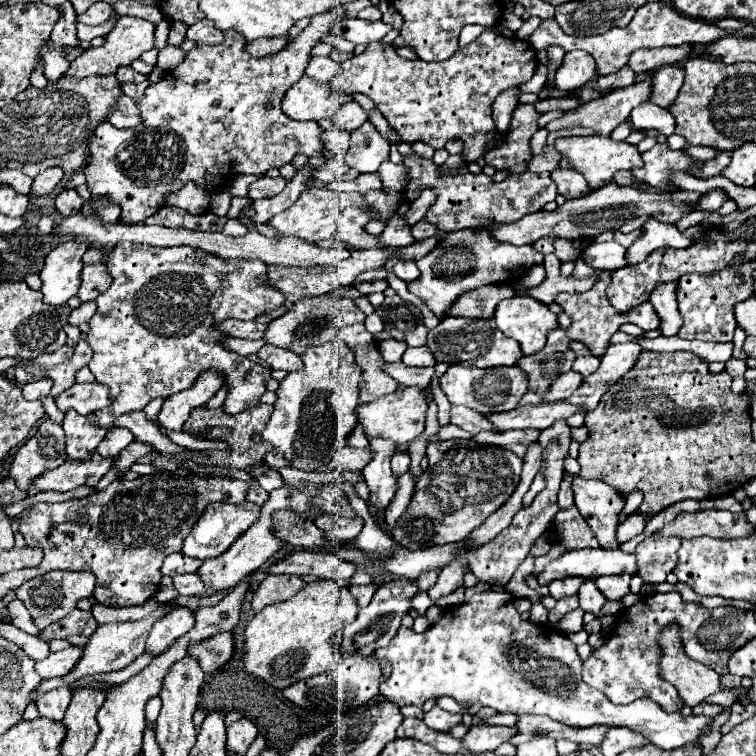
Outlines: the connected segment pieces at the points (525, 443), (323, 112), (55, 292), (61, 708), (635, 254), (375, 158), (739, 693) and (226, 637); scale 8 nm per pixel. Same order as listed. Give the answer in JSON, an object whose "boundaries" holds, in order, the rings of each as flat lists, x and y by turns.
{"boundaries":[[[526,428,526,430,506,430,506,432,478,432,474,440,478,444,494,444,504,450,510,450,518,457,523,458,528,446,538,440,540,430]],[[302,76,282,100,282,110,292,120,322,120,332,118,342,102,346,102,346,94,332,92,332,84,316,82,308,76]],[[66,240,52,248,46,256,44,268,40,272,44,302,50,306,64,306,72,296,78,294,80,284,80,258,90,248,90,244,80,244,80,240]],[[58,688,52,692,46,692,44,696,40,696,40,700,36,702,38,712,42,718,54,720,54,722,62,722,64,720,64,712,70,704,70,688]],[[652,220,650,224,644,224,644,236,628,248,628,264,638,264,648,256,652,250,670,246,670,248,684,248,690,246,692,240,684,238,682,232,674,224,660,224]],[[368,120,356,132,352,132,350,150,346,160,358,172,376,172,378,166,388,160,390,156,390,142,384,140,374,124]],[[668,626,668,628,664,630,664,634,660,636,660,646,662,646,660,674,662,674,670,684,674,684,674,686,678,688,678,692,680,692,680,696,682,696,682,700,684,700,686,706,692,708,692,706,704,702,706,696,716,694,716,692,734,692,734,694,736,694,736,700,742,700,742,698,748,696,750,688,742,688,742,686,738,686,738,688,722,688,720,676,718,676,712,668,708,668,708,666,704,666,704,664,700,664,700,662,696,662,696,660,692,660,692,658,688,658,688,656,684,656,684,650,682,650,680,636,678,636,676,626]],[[216,634,212,638,190,644,190,656,194,656,206,674,212,674,220,666,224,666,232,656,232,634]]]}

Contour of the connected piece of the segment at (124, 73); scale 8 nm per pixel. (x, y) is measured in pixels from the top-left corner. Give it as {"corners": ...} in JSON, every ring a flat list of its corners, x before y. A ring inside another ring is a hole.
{"corners":[[130,66,118,68,118,72,116,72,116,78,118,78,120,82,134,82,134,84,138,84,138,82,144,82,144,80,146,80,146,76,144,76,144,74,138,74,138,72,134,72]]}

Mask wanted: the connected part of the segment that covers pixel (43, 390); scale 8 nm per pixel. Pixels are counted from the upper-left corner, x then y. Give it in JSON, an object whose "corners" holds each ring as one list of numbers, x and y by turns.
{"corners":[[42,378,42,380,36,380,32,384,22,386,22,396,26,400,38,400,40,396,50,394,50,388,52,388,52,380,50,378]]}

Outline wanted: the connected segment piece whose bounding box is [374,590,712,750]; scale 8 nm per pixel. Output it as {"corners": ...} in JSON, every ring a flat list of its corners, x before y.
{"corners":[[506,590,476,592,470,602,446,610,442,618,422,634,416,634,410,628,400,628,386,648,374,652,374,658,390,662,392,674,388,676,386,682,380,684,380,692,398,706,410,706,410,704,422,706,430,698,452,696,458,704,466,706,480,704,480,706,490,706,496,712,512,712,512,714,542,714,574,728,626,726,634,732,640,732,654,746,668,750,698,742,700,734,708,732,708,726,712,722,706,716,682,716,680,712,666,712,648,698,634,700,632,704,626,706,612,704,602,692,594,690,582,680,582,660,572,640,554,628,536,626,532,622,522,620,514,606,514,596]]}

